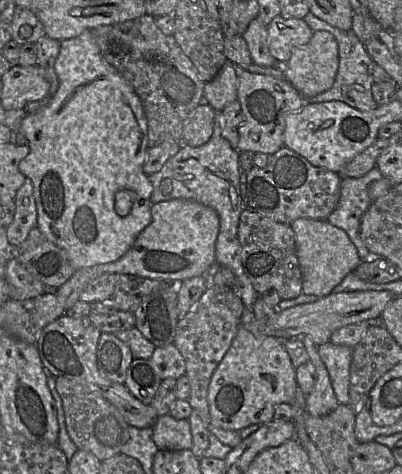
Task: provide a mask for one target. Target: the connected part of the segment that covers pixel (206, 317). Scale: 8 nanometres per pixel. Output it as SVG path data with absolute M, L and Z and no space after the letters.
M214 285L208 288L201 298L191 306L186 316L179 320L173 341L173 345L185 361L185 374L191 387L188 398L191 407L198 412L208 431L232 449L237 447L243 439L238 431L224 430L211 423L207 395L212 374L237 334L244 309L241 298L233 288Z

